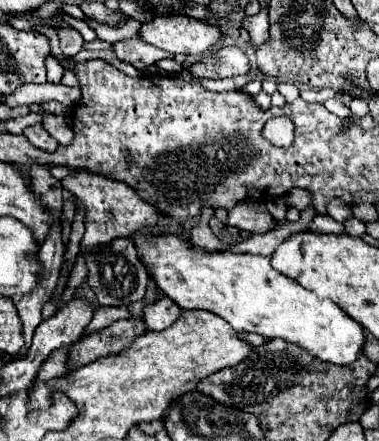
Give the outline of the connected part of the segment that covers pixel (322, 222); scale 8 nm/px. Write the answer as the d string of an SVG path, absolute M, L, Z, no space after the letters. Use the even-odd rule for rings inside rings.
M315 215L315 219L309 223L307 231L313 231L313 233L345 233L345 227L343 223L337 223L333 217L329 215Z

